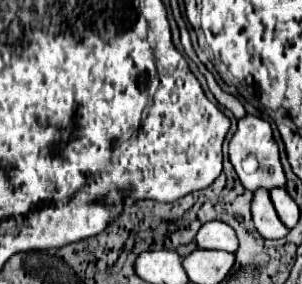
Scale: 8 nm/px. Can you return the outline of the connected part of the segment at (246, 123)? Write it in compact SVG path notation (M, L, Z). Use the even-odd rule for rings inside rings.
M244 116L242 120L238 120L238 130L230 142L230 148L228 148L228 154L230 154L230 162L234 166L234 170L238 172L238 178L242 182L242 186L250 192L256 192L258 188L264 188L264 190L272 190L272 188L286 188L286 176L284 176L284 170L282 170L282 164L280 164L280 156L278 156L278 146L272 138L272 128L266 120L260 120L256 116ZM246 156L256 156L258 158L258 172L256 174L246 174L242 170L242 160Z

